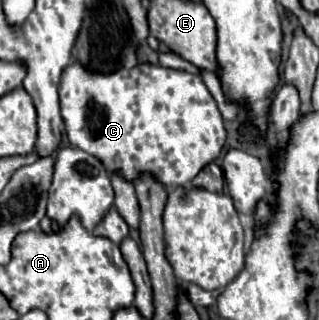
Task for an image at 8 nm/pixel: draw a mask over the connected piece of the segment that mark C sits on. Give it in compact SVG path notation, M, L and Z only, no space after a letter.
M71 61L61 73L61 117L73 147L97 157L109 173L117 171L125 181L135 181L141 173L157 177L165 187L187 185L205 165L217 159L225 145L223 117L199 75L165 69L161 65L139 63L133 69L113 73L89 73L79 61Z

